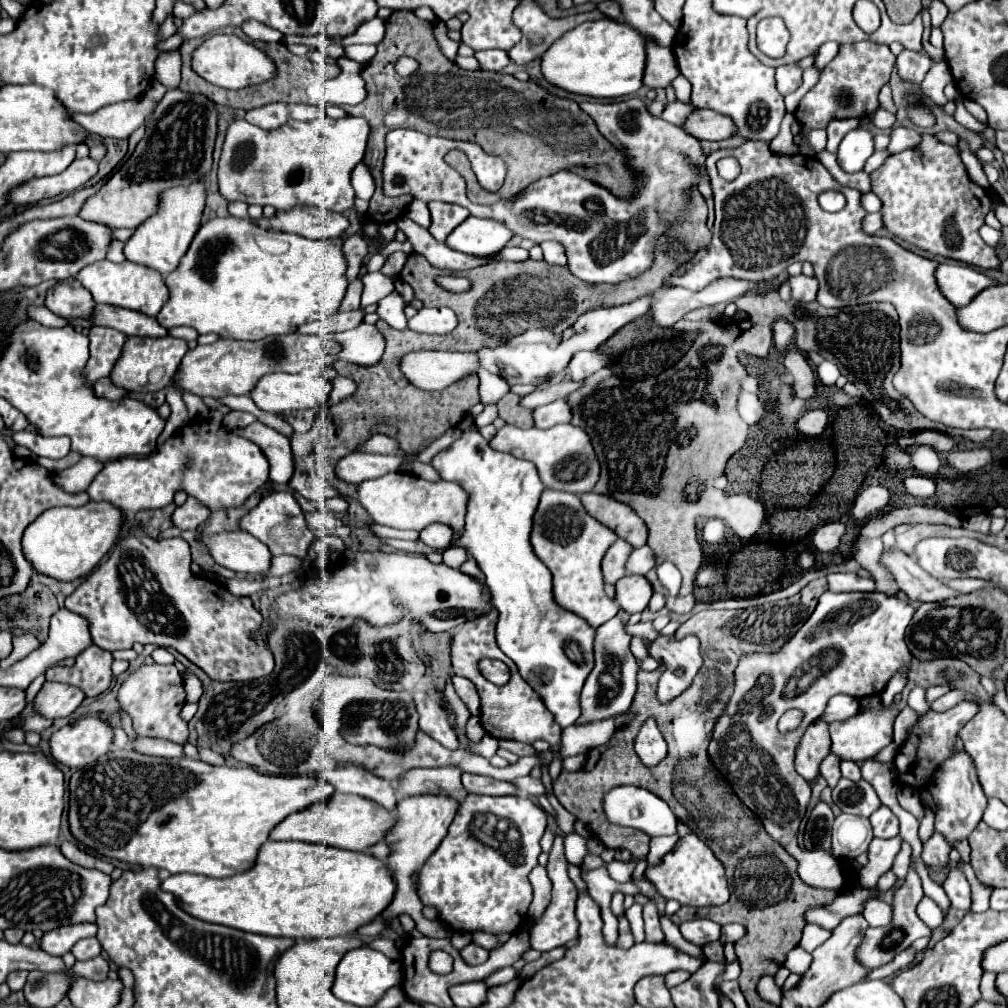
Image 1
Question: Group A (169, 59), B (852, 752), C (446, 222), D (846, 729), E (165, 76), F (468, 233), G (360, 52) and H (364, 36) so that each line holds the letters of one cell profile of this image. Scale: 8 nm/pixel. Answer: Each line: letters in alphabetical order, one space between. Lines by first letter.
A E
B D
C
F
G
H

